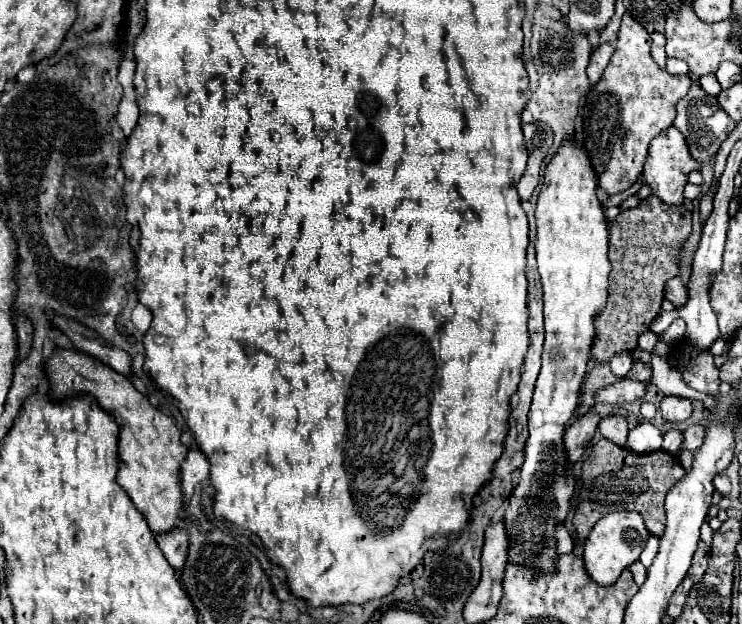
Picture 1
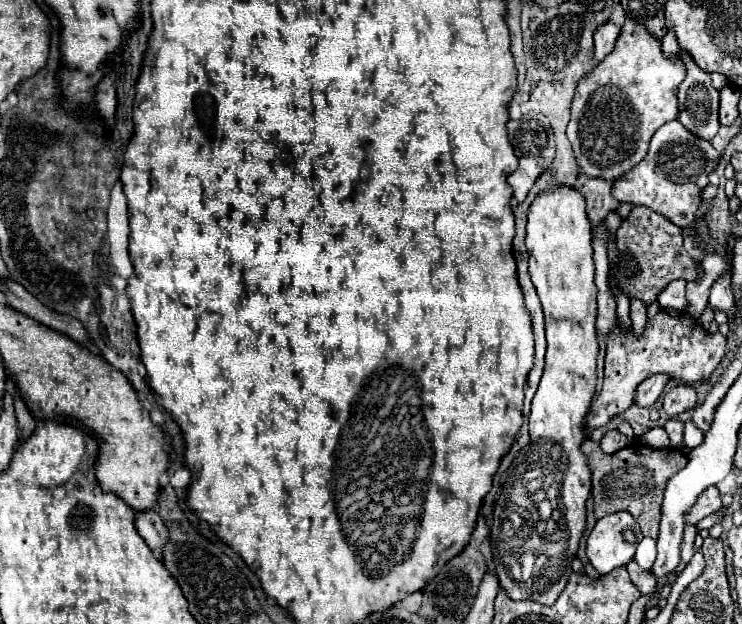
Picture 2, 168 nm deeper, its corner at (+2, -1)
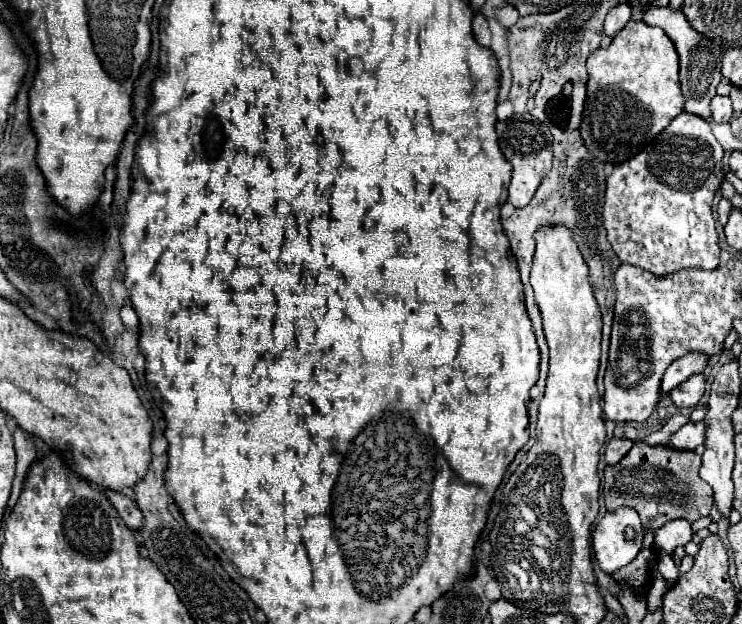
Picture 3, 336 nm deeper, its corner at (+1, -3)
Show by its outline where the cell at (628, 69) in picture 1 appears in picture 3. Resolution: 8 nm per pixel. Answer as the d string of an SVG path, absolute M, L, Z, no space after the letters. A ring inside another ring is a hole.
M629 20L605 50L587 58L587 72L587 98L579 132L585 148L599 162L623 164L683 112L677 50L661 28Z

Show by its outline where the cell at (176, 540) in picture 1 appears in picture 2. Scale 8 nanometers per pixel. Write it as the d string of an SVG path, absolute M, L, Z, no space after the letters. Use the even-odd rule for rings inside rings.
M136 512L134 516L136 530L144 538L144 542L150 546L150 550L160 558L164 542L168 542L168 530L164 528L164 522L156 512Z

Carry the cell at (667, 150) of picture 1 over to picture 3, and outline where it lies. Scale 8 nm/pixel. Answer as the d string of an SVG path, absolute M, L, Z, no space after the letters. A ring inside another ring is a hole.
M681 112L649 146L645 146L641 154L615 166L607 178L603 220L609 242L619 260L651 274L673 274L681 268L717 268L719 246L711 202L719 184L725 180L721 160L723 148L711 134L709 124L703 118Z

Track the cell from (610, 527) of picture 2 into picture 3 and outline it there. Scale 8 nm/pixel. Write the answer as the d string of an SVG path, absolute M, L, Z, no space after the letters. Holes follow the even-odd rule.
M619 508L607 512L593 530L593 554L599 568L607 574L615 574L627 566L641 550L645 530L633 508Z

